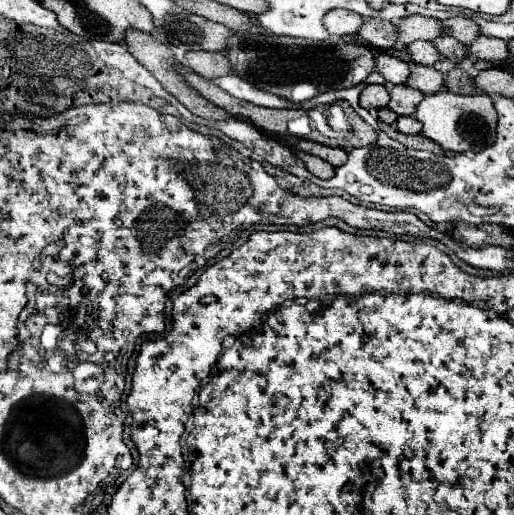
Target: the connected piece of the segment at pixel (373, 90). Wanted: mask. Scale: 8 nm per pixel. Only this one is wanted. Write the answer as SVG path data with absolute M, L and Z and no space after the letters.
M366 85L360 93L360 105L364 109L382 109L388 105L388 91L384 85Z

